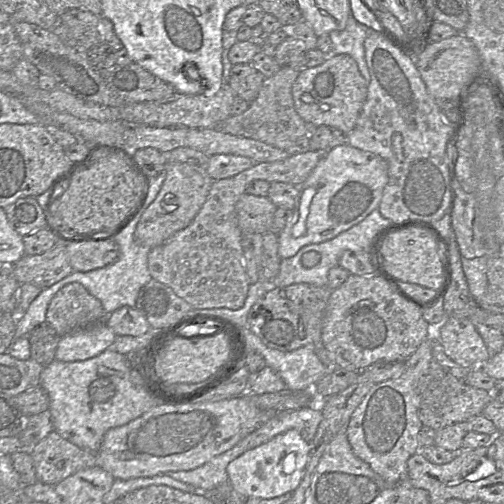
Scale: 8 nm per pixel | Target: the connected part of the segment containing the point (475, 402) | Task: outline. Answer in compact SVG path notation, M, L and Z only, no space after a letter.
M442 367L431 369L418 381L418 416L424 426L439 430L446 426L465 422L483 412L484 407L492 400L491 391L474 388L459 380Z

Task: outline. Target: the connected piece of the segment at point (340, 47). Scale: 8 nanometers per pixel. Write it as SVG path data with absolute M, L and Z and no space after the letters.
M350 15L345 29L331 31L328 34L332 43L332 53L346 54L352 57L356 61L367 86L370 82L370 74L365 60L364 41L370 33L378 32L360 24Z

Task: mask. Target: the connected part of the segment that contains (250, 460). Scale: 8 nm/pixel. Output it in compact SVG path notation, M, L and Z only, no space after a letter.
M288 430L231 461L227 466L228 481L248 498L272 499L294 492L305 474L309 453L310 443L297 430Z

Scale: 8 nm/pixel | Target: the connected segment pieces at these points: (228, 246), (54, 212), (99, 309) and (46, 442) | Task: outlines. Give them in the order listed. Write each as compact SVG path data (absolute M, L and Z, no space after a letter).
M308 150L279 161L255 163L233 177L212 181L207 199L193 221L163 244L150 249L148 270L151 277L170 287L193 309L241 308L250 281L244 268L243 235L235 210L239 197L246 193L247 185L255 180L299 186L316 167L323 154Z
M120 152L96 156L88 169L62 182L51 194L45 209L47 227L83 240L109 231L135 210L143 189L143 178L133 159Z
M74 282L62 287L51 299L45 322L63 337L105 322L106 317L101 302L83 285Z
M52 431L29 449L37 482L55 486L76 472L97 466L96 454L82 449Z

